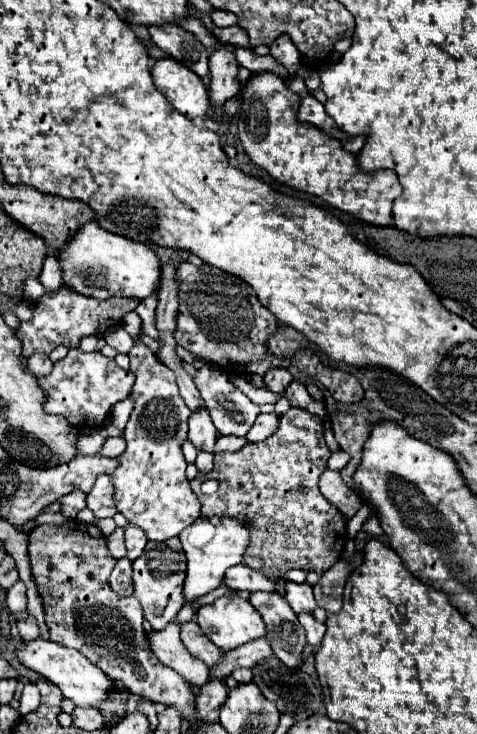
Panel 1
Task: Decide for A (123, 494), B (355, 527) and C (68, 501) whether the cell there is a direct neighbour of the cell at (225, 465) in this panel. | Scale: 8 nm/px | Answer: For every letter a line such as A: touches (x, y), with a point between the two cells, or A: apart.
A: touches (196, 497)
B: touches (346, 529)
C: apart

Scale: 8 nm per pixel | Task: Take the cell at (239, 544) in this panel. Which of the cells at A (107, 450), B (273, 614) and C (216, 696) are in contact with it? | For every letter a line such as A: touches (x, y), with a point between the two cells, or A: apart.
A: apart
B: apart
C: apart

